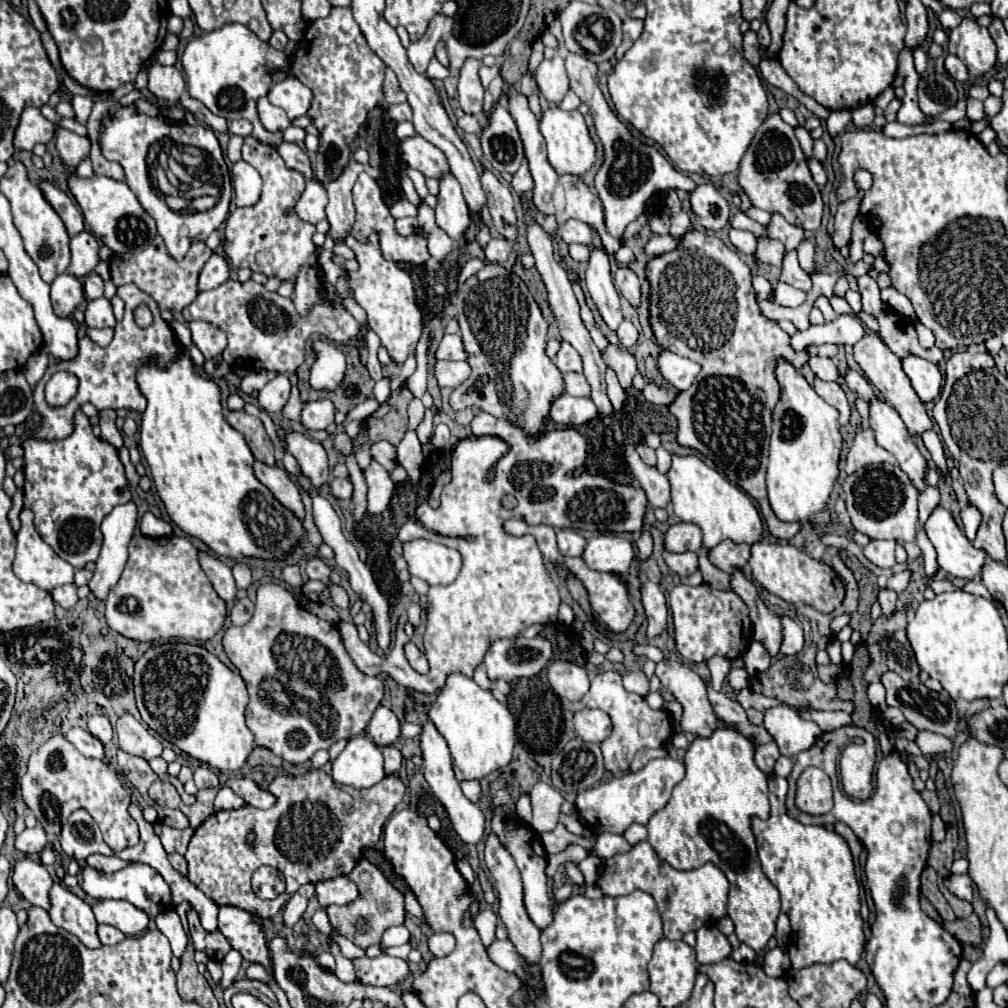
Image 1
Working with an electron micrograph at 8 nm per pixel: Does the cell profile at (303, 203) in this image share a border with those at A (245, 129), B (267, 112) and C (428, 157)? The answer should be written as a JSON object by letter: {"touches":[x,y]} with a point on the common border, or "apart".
{"A":"apart","B":"apart","C":"apart"}

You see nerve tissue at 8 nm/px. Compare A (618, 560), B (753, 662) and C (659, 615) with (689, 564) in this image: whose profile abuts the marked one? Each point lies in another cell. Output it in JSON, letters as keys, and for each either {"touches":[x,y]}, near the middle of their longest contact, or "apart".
{"A":"apart","B":"apart","C":"apart"}

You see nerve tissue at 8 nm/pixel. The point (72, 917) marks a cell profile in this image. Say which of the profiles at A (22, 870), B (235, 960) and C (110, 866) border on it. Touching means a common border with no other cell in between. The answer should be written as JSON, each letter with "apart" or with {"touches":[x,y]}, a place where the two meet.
{"A":{"touches":[48,897]},"B":"apart","C":"apart"}

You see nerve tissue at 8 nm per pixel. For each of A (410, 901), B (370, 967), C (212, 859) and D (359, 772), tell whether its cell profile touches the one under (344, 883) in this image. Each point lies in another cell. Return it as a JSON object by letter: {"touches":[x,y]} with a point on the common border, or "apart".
{"A":"apart","B":"apart","C":{"touches":[332,878]},"D":"apart"}

